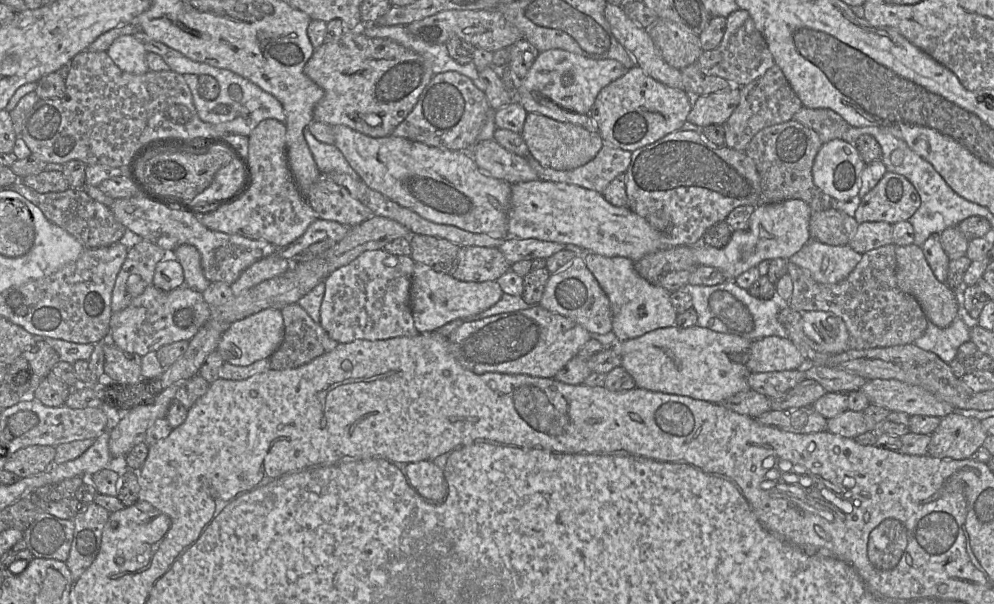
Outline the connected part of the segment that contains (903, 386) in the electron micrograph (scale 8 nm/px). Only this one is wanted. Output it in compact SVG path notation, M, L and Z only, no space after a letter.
M896 379L868 380L858 390L867 397L870 404L890 412L943 418L955 411L952 405L926 389Z

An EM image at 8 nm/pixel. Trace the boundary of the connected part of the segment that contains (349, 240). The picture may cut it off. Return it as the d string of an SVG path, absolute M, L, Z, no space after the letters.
M372 216L350 228L345 237L322 254L313 259L300 263L293 263L283 274L265 280L256 286L233 297L221 306L210 307L210 320L234 323L264 309L281 310L286 305L297 303L300 298L311 291L318 283L324 281L335 270L343 267L362 253L383 249L384 246L397 238L410 238L412 233L402 224L383 216Z

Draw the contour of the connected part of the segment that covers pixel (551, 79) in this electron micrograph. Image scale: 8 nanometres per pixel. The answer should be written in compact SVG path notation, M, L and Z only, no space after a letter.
M550 49L538 54L526 76L519 80L519 86L524 96L540 95L564 109L589 114L601 89L626 72L623 64L614 59L596 60L562 49Z

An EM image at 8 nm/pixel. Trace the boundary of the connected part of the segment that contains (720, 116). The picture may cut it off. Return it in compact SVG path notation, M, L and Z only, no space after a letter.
M731 86L709 95L693 97L687 120L700 128L712 124L723 125L739 102L740 87L737 86Z

